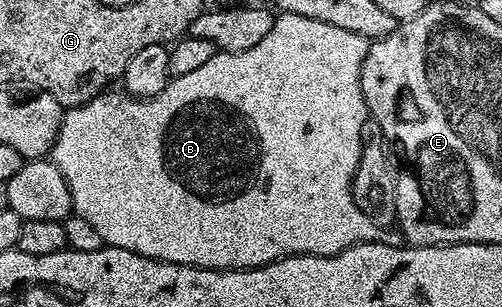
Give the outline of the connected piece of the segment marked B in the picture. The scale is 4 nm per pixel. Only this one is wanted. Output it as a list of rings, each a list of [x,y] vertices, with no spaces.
[[[280,18],[277,19],[275,28],[270,30],[270,34],[266,38],[262,38],[262,42],[258,46],[254,46],[251,52],[220,52],[218,58],[206,62],[206,66],[202,70],[194,70],[189,76],[175,77],[168,83],[166,90],[156,96],[155,100],[126,98],[123,91],[117,90],[117,92],[109,91],[107,93],[107,96],[109,95],[108,100],[97,98],[86,102],[81,107],[67,109],[64,121],[60,127],[60,138],[51,150],[50,159],[52,163],[58,166],[58,170],[62,170],[62,176],[66,178],[70,186],[75,215],[86,218],[86,222],[90,222],[90,226],[94,226],[94,230],[98,230],[98,234],[102,234],[105,245],[125,248],[131,252],[136,252],[139,256],[149,256],[152,260],[165,260],[171,264],[185,264],[195,268],[222,268],[225,270],[264,268],[270,262],[280,260],[284,256],[293,254],[335,254],[346,250],[349,244],[373,243],[374,236],[372,236],[372,232],[374,232],[374,225],[366,214],[357,211],[354,198],[350,195],[350,182],[355,178],[357,161],[362,147],[360,139],[362,122],[366,117],[362,86],[358,83],[358,77],[362,74],[362,62],[364,61],[365,51],[366,41],[363,36],[356,36],[350,30],[332,28],[330,22]]]

